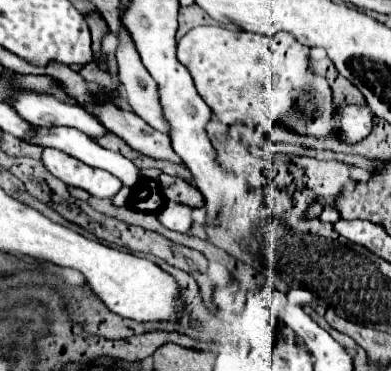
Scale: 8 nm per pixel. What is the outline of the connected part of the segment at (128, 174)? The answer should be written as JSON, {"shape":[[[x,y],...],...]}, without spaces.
{"shape":[[[35,126],[35,130],[31,130],[27,134],[27,138],[23,138],[23,140],[27,144],[35,144],[35,146],[43,146],[43,148],[47,148],[47,146],[57,148],[57,150],[85,162],[87,166],[107,170],[113,176],[117,176],[127,188],[133,188],[139,180],[139,170],[135,168],[135,164],[131,164],[131,160],[127,160],[121,154],[101,148],[97,142],[93,142],[89,136],[85,136],[83,132],[79,132],[75,128],[39,128],[39,126]]]}

